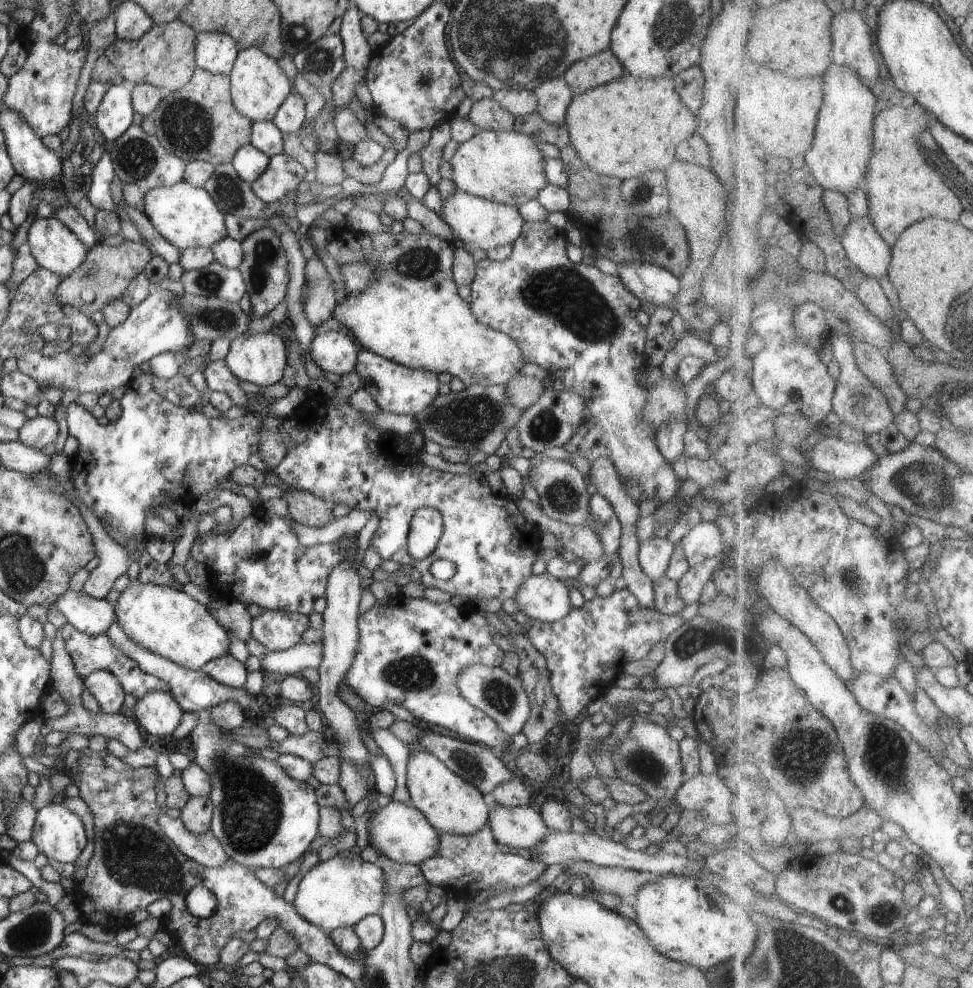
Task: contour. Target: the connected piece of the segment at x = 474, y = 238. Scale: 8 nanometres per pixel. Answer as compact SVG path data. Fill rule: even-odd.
M457 189L454 194L442 199L441 209L436 214L444 225L448 224L457 245L473 246L485 251L505 244L513 244L520 236L524 224L517 206L486 200Z

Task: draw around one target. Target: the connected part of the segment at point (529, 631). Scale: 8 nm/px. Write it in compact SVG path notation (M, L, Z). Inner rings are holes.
M625 588L615 589L606 598L597 594L594 599L587 600L582 608L572 608L564 618L556 622L531 620L530 623L524 624L522 635L524 634L528 642L546 658L546 668L550 672L550 688L552 694L557 696L560 712L564 716L559 728L566 723L579 721L584 716L584 708L594 698L604 696L615 685L627 662L642 660L656 644L660 644L662 640L665 641L683 621L680 614L666 615L659 613L656 609L650 610L640 606L636 597Z

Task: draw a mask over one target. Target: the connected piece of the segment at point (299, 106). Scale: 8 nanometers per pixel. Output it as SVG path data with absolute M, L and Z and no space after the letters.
M296 90L288 94L276 111L273 123L282 134L299 133L306 119L306 102Z

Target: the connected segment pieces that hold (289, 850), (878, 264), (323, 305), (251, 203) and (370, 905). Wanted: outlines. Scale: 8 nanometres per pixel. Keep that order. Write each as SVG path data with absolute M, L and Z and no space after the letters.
M203 714L189 736L194 744L193 762L210 774L210 780L214 786L209 796L214 808L210 830L222 844L228 858L234 863L246 864L252 870L282 869L296 859L300 859L310 843L319 835L318 822L321 806L318 805L315 789L306 782L290 778L284 772L284 768L280 768L280 764L258 756L256 751L234 740L232 734L225 737L222 729L218 728L207 714Z
M853 217L841 239L854 264L866 274L878 280L889 276L894 260L893 248L884 240L871 217Z
M316 257L308 260L305 273L307 288L303 310L313 328L318 328L334 316L334 308L338 304L334 285L324 263Z
M232 163L215 165L212 176L203 184L204 190L210 194L212 200L216 201L218 208L222 209L225 215L233 214L238 218L246 220L267 219L274 214L282 214L284 218L292 217L295 214L295 208L305 206L306 204L296 204L296 193L287 194L282 200L276 200L270 204L262 202L250 188L251 184L244 182L238 173L234 170Z
M350 849L338 851L333 858L315 865L300 880L293 900L294 910L304 920L330 932L337 928L356 926L366 916L380 912L386 882L382 868L375 863L365 862Z

